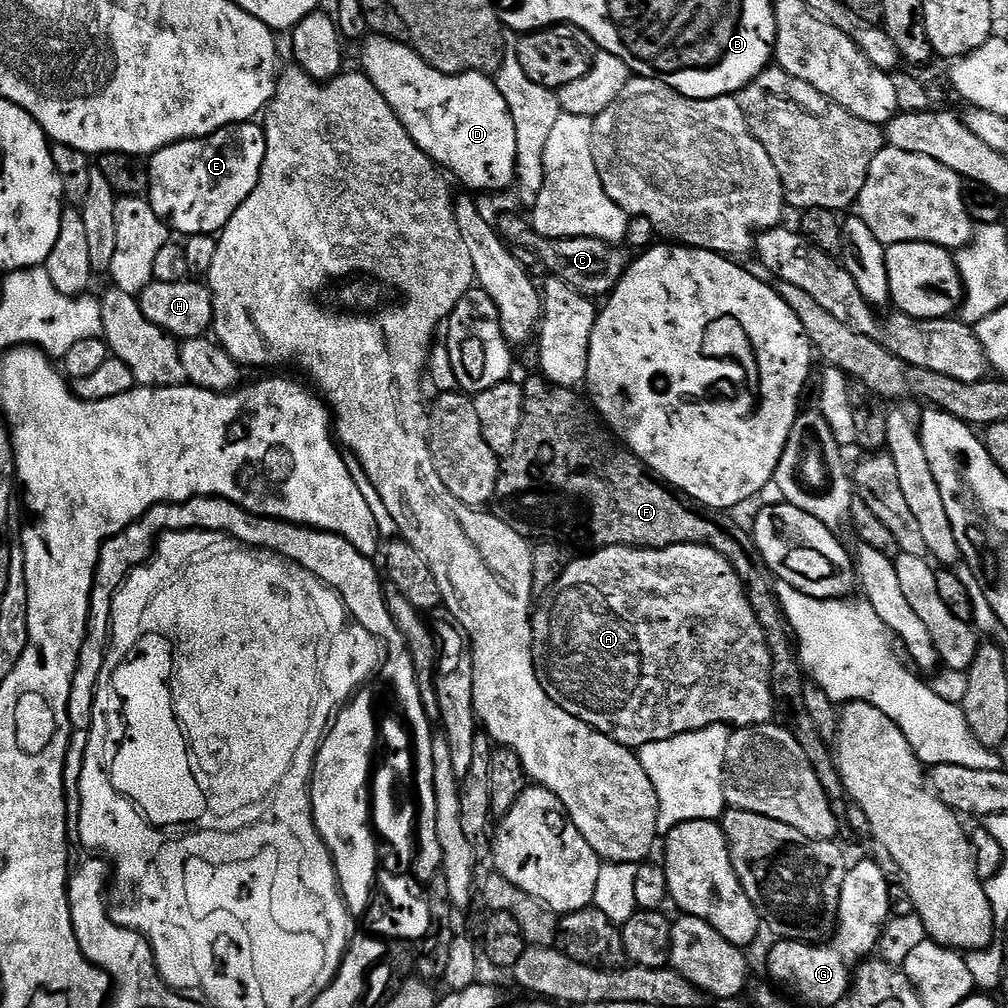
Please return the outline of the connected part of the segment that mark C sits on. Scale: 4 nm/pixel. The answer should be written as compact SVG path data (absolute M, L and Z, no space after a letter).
M508 212L498 220L498 231L509 248L520 254L533 252L540 259L540 264L548 276L562 278L562 282L574 286L578 294L589 298L604 298L609 292L613 292L630 263L630 256L623 252L624 248L619 243L590 237L551 240L550 237L542 237L535 231L527 215L519 216L516 212Z

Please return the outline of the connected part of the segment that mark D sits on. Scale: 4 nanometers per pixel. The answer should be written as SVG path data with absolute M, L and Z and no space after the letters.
M369 35L363 41L365 76L378 86L382 98L390 102L390 110L402 122L402 126L414 138L418 147L429 158L436 161L445 173L457 176L465 184L467 191L500 192L503 188L516 184L516 135L514 118L506 106L506 98L496 89L496 81L491 75L483 76L483 71L461 72L458 76L447 76L445 72L434 70L407 43L391 40L385 36Z

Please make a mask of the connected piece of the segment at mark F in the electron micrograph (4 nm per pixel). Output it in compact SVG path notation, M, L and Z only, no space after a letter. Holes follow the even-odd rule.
M535 374L528 381L523 381L522 387L524 389L524 413L522 414L522 426L518 430L518 438L514 442L514 450L510 450L510 454L503 457L500 466L500 476L504 480L502 486L497 486L496 489L500 491L500 504L498 504L498 514L496 517L502 522L506 522L506 526L510 526L510 530L514 530L518 535L523 536L529 542L552 542L571 546L577 544L578 547L584 548L580 550L595 550L598 548L613 548L621 544L627 548L668 548L671 544L704 544L708 548L713 548L718 554L722 554L734 566L734 570L742 578L744 589L748 595L750 606L754 610L754 614L758 618L758 622L764 631L766 638L766 646L770 650L770 690L772 697L776 703L776 711L779 719L782 721L784 727L790 730L790 734L794 734L794 738L798 738L798 746L802 746L802 751L806 753L806 758L810 758L810 762L814 766L814 774L818 774L818 782L822 782L822 790L826 790L828 799L833 802L840 802L845 799L846 793L844 790L844 783L840 777L840 769L837 768L834 759L833 749L830 747L829 741L822 738L822 734L818 734L818 726L814 726L814 718L810 718L809 712L806 710L806 690L804 685L806 683L806 673L800 662L800 653L798 645L794 639L792 627L788 624L788 616L784 613L782 602L778 598L778 590L776 589L777 578L776 575L770 570L770 566L766 566L766 562L762 558L762 554L758 550L755 539L747 527L739 528L734 521L731 520L731 515L725 514L723 511L707 508L706 505L700 504L694 498L687 496L682 490L673 488L671 484L664 483L659 476L655 475L648 469L643 462L638 459L631 450L623 447L619 440L612 435L611 431L602 423L599 416L596 414L595 408L579 391L571 388L558 388L555 384L549 384L544 379L543 375ZM516 474L528 474L528 482L524 488L516 488L514 486L514 478Z

